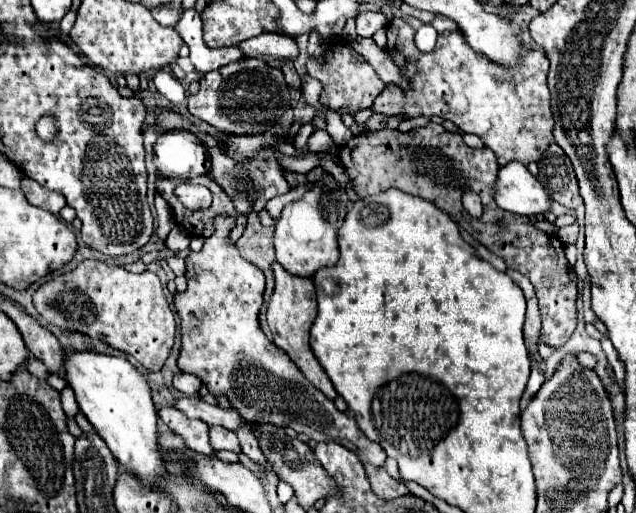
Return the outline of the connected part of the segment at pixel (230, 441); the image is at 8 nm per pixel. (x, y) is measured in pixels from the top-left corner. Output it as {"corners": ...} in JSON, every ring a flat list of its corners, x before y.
{"corners":[[211,425,211,427,209,427,209,439,211,439,211,447,213,447,215,451,221,451,221,449,235,451,235,453,241,451,235,433,229,431,229,429,225,429,225,427,215,427,215,425]]}

